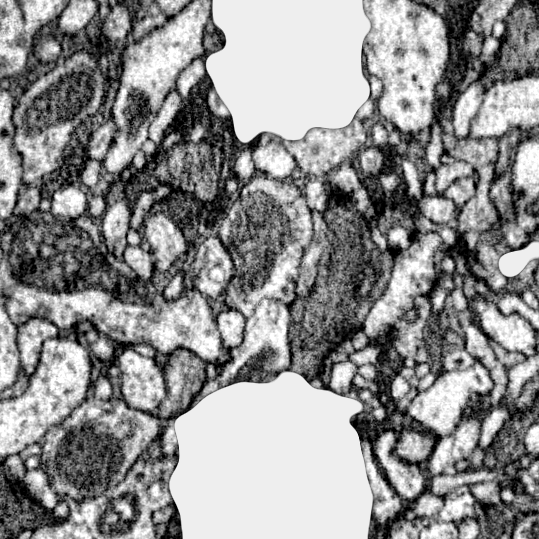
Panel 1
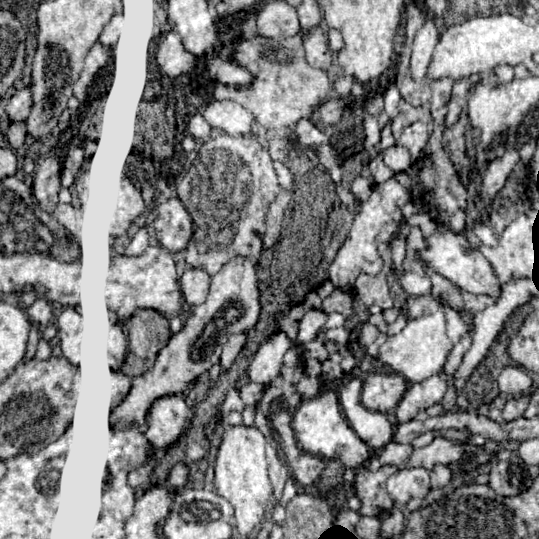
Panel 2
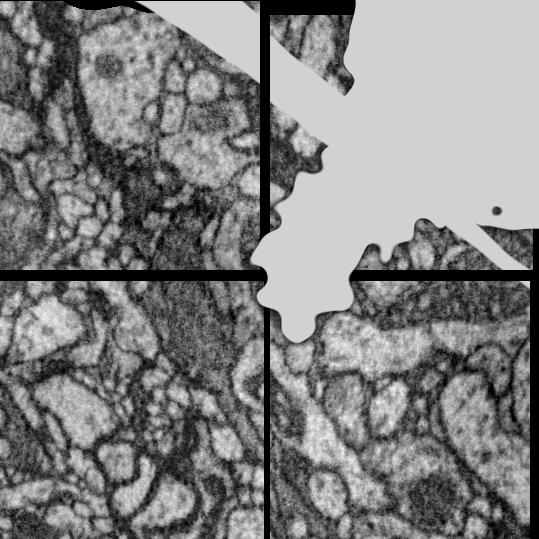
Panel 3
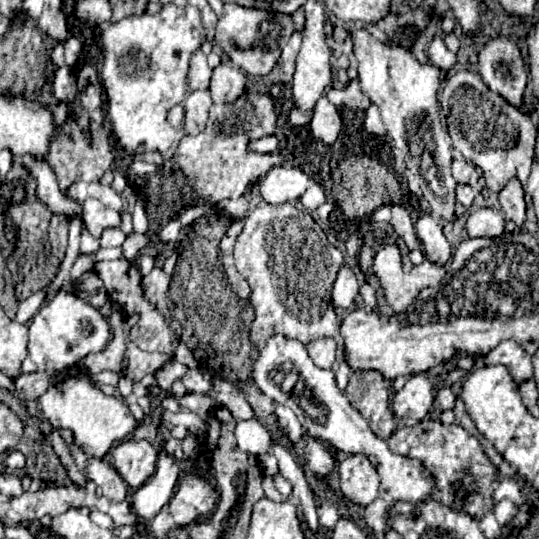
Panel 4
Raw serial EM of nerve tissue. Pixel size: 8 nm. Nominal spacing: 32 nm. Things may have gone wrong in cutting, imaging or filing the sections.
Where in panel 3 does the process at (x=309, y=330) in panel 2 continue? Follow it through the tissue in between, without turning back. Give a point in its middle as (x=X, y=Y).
(x=179, y=394)

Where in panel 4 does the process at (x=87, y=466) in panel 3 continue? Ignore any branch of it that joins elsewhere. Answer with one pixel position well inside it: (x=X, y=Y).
(x=113, y=488)

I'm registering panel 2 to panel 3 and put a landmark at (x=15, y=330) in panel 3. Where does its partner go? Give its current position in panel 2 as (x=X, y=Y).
(x=483, y=259)

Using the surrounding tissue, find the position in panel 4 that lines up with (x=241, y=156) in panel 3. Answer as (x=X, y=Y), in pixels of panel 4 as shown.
(x=264, y=161)

